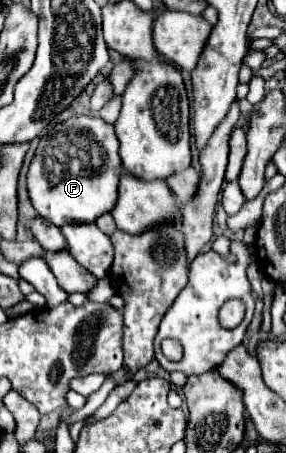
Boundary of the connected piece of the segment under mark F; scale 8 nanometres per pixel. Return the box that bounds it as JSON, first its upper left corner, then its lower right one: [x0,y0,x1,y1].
[27,114,121,226]

